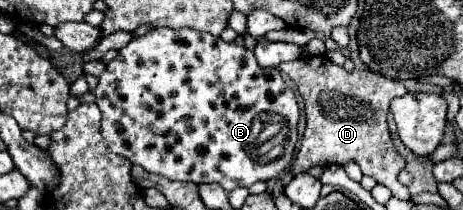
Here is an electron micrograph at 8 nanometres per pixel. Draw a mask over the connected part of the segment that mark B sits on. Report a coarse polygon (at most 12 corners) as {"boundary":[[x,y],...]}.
{"boundary":[[149,30],[93,94],[109,148],[231,192],[293,162],[277,68]]}

